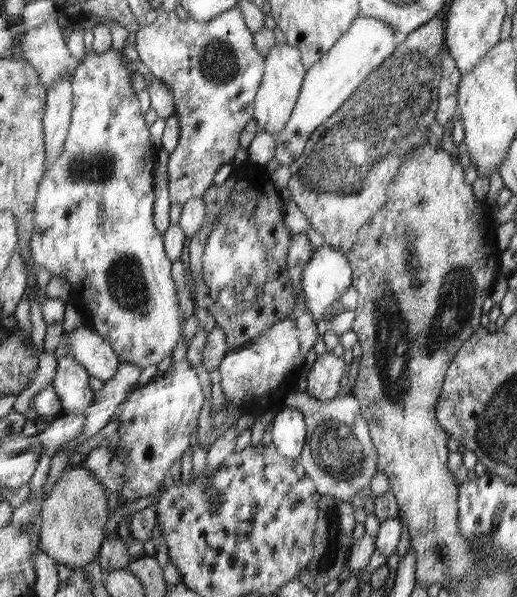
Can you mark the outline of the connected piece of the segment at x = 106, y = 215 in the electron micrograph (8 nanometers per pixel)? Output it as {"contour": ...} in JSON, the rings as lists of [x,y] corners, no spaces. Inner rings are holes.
{"contour":[[[111,48],[105,52],[88,52],[71,75],[74,93],[73,122],[70,127],[70,134],[67,135],[66,146],[58,154],[58,159],[54,160],[54,164],[45,170],[41,185],[38,188],[33,218],[35,228],[30,239],[30,254],[37,268],[45,268],[52,275],[63,277],[73,284],[75,292],[79,288],[79,292],[83,294],[82,304],[88,310],[89,325],[113,347],[120,361],[131,361],[131,363],[141,367],[141,370],[144,370],[149,365],[159,364],[175,348],[177,338],[181,334],[181,328],[179,328],[181,312],[177,306],[175,284],[171,280],[170,257],[165,254],[166,248],[163,248],[163,235],[154,226],[153,214],[154,201],[156,200],[156,194],[153,194],[154,168],[157,165],[155,158],[158,156],[155,156],[155,152],[149,144],[151,142],[149,140],[149,126],[145,124],[145,120],[141,116],[141,104],[133,86],[131,86],[131,72],[121,66],[121,62],[117,58],[117,51],[119,50]]]}

